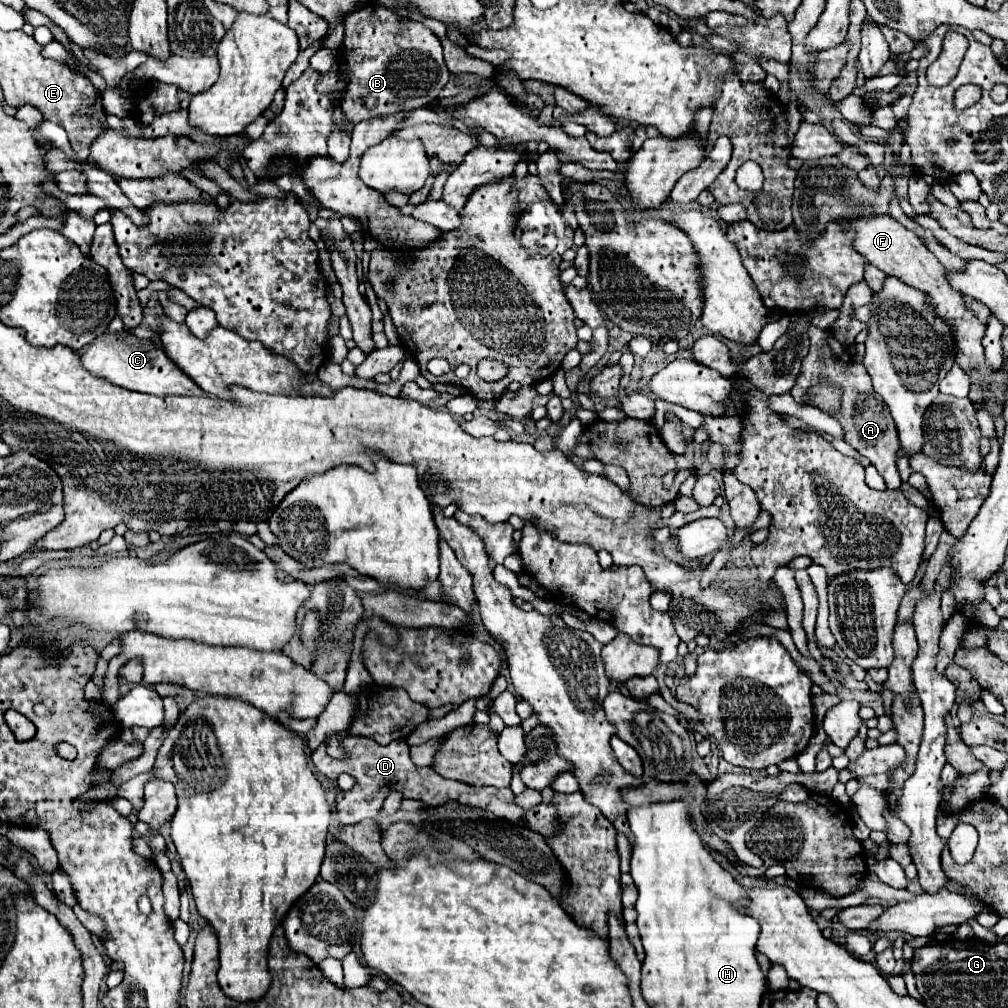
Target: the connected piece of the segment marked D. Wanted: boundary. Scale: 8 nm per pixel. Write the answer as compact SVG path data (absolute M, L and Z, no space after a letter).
M346 736L346 738L342 740L342 746L344 746L344 750L346 750L346 758L332 758L332 756L328 756L328 754L326 754L326 742L322 742L322 744L312 752L312 762L314 762L314 766L316 766L324 776L328 776L330 780L336 780L342 772L346 772L346 774L350 774L350 776L356 778L356 786L354 786L350 792L342 792L342 794L336 796L336 812L338 812L338 820L340 820L342 824L358 824L358 822L362 822L362 820L366 820L366 818L374 818L374 810L378 810L378 808L382 806L382 800L386 798L388 790L398 790L398 792L404 794L404 798L422 800L422 802L434 804L434 806L436 806L436 804L442 804L442 802L446 802L446 800L456 800L456 802L462 802L462 804L478 806L478 808L488 810L488 812L492 812L492 814L496 814L496 816L500 816L500 818L506 818L506 820L510 820L510 822L516 822L516 824L526 826L526 824L522 822L522 818L520 818L520 814L526 812L526 810L514 802L516 798L514 798L514 792L512 792L510 788L468 786L468 784L464 784L464 782L456 782L456 780L446 780L446 778L442 778L432 766L426 766L426 768L417 767L412 760L410 760L409 745L404 740L394 740L394 742L390 742L388 746L382 746L382 744L374 742L372 738L360 738L360 740L358 740L358 738L354 738L354 736L350 736L350 738Z

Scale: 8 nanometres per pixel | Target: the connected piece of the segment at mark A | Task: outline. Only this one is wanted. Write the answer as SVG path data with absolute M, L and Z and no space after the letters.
M810 326L808 338L810 338L810 352L802 360L802 370L792 388L792 396L796 398L796 402L802 402L810 384L814 384L820 376L828 376L830 382L842 386L842 390L844 390L842 392L842 414L836 418L846 432L846 442L876 466L878 474L886 482L886 488L900 488L902 480L900 480L900 474L896 468L896 458L898 458L896 452L900 448L900 442L898 442L896 426L894 426L894 420L890 418L890 410L886 410L886 404L882 402L882 398L878 398L878 394L874 394L872 378L866 372L864 364L856 362L850 356L850 352L834 338L834 334L830 330Z

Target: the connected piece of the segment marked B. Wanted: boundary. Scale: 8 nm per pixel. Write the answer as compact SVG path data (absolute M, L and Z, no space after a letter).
M364 6L364 12L350 12L344 18L346 38L338 52L346 52L346 78L348 84L342 92L342 110L352 124L358 124L366 118L394 114L398 110L416 110L424 108L430 100L438 98L440 90L446 86L450 72L444 64L442 46L438 36L428 30L424 24L400 18L384 6Z

